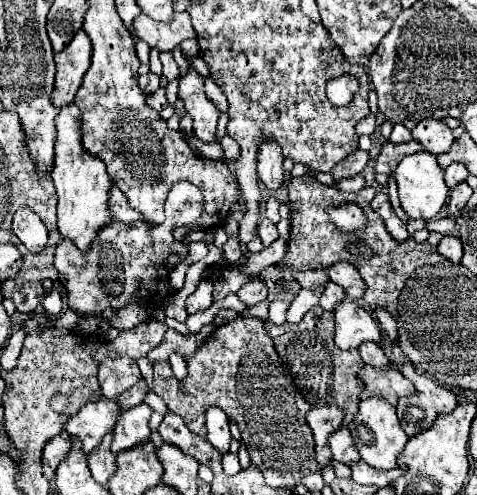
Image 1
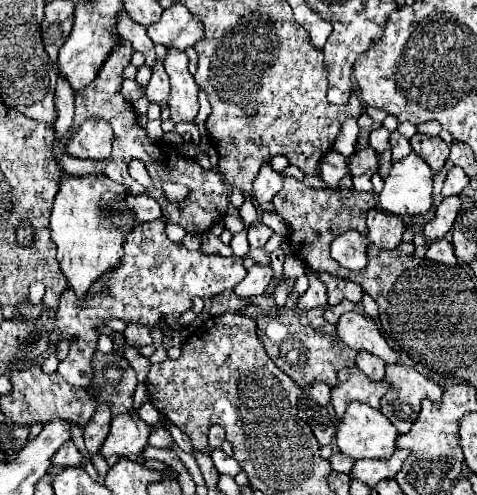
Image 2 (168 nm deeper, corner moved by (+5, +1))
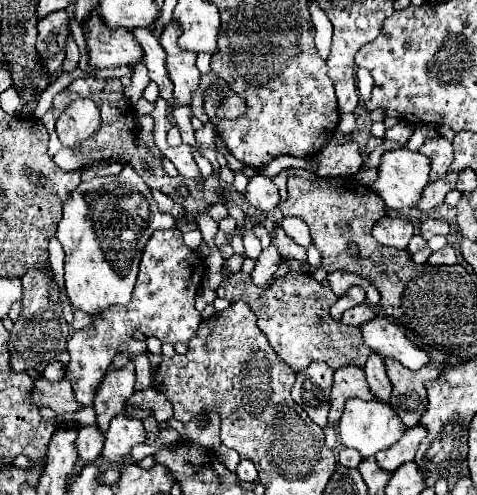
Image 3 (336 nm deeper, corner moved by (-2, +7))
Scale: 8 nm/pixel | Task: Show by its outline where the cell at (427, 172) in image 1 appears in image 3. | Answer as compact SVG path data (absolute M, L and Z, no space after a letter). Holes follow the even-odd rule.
M395 149L381 157L379 179L373 189L391 209L417 207L425 185L429 183L431 161L419 151Z

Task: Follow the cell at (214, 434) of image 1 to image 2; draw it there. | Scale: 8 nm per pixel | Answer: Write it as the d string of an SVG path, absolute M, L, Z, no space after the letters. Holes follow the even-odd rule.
M222 449L212 451L212 461L214 461L214 465L216 465L218 473L222 473L222 475L236 477L236 475L242 471L242 469L240 469L240 465L236 463L236 459L234 459L234 457L226 457L226 455L222 453Z

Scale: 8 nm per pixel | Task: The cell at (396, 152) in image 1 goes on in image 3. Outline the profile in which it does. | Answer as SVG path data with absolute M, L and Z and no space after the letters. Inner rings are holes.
M329 141L319 153L319 177L349 177L363 165L357 141Z

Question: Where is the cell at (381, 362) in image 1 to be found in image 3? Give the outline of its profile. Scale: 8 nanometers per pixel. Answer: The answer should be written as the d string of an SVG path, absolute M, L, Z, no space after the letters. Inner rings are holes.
M371 355L367 359L367 365L365 365L365 375L367 375L367 383L371 387L371 391L375 393L375 399L387 403L389 401L389 395L391 395L391 381L385 373L385 365L383 365L383 357L379 355Z

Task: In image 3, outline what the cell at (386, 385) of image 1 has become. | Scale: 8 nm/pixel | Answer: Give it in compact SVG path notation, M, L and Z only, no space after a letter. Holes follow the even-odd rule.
M347 365L347 367L341 367L335 371L335 381L333 381L333 391L331 391L331 411L328 415L328 426L324 429L325 445L329 449L337 447L335 419L341 417L345 401L351 397L375 399L375 395L371 393L371 389L365 381L363 369L355 367L355 365Z

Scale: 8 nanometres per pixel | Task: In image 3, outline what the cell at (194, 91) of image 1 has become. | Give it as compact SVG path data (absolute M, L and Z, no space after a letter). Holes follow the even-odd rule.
M169 23L163 31L163 35L159 37L165 53L167 53L167 71L169 77L175 85L173 89L173 105L175 107L183 107L191 103L193 93L199 87L201 81L201 73L195 67L195 53L183 51L177 45L177 37L179 37L179 25Z

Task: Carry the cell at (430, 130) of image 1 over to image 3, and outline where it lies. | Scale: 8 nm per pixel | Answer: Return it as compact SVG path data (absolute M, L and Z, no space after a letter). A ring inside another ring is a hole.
M433 137L433 139L427 139L421 149L419 149L423 155L427 155L431 159L431 181L437 181L445 175L445 171L449 169L451 161L453 161L453 145L451 141L447 141L445 137Z

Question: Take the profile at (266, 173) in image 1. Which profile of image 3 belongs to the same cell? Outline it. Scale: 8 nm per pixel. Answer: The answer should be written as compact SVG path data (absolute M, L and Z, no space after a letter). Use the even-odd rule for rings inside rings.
M255 173L255 177L249 179L249 185L247 185L247 191L245 191L245 197L249 199L249 203L257 209L261 209L263 213L269 213L277 207L279 203L279 191L277 191L277 185L273 183L273 179L261 175L261 173Z

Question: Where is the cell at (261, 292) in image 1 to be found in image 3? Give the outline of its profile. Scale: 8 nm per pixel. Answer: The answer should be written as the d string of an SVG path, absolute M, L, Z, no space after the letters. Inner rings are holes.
M271 245L269 249L263 249L263 253L259 255L257 263L255 263L255 269L251 273L251 279L257 287L261 289L267 289L269 283L273 281L277 269L281 265L281 257L279 257L279 251Z

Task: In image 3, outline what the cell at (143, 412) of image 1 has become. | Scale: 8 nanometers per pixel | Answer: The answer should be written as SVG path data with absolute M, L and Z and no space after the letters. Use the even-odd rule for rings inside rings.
M117 415L109 425L101 455L107 461L121 461L131 451L133 445L139 445L145 439L147 439L147 431L141 419Z

